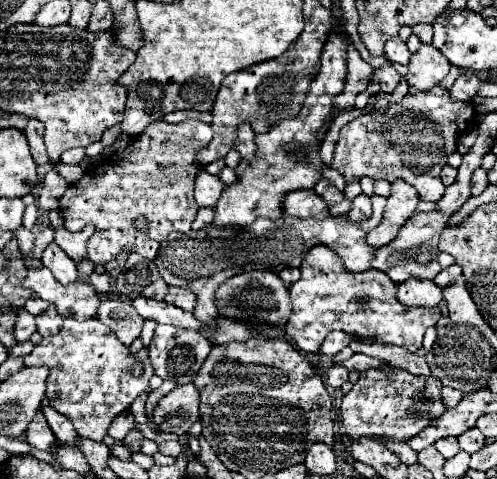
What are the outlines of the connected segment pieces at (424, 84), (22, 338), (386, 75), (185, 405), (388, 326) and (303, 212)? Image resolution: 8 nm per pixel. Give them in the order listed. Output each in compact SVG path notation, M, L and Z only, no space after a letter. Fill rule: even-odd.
M422 44L410 58L406 82L416 90L430 90L448 76L450 66L452 64L442 56L438 48L432 44Z
M20 310L18 320L16 320L16 328L14 328L14 338L16 342L26 342L30 340L30 336L36 332L36 322L34 316L28 314L26 310Z
M388 62L380 68L374 68L374 80L380 82L380 88L382 92L386 94L392 94L396 90L396 86L400 84L400 74L394 70L394 66Z
M192 382L176 386L156 404L152 410L152 422L162 432L172 432L178 436L186 434L186 430L198 420L198 402L200 394Z
M322 244L314 246L306 254L300 266L300 272L302 272L302 278L288 288L290 300L292 300L292 314L284 326L284 332L302 352L310 352L310 354L320 352L324 338L332 330L342 330L352 338L374 338L382 344L392 344L392 346L406 348L408 352L416 352L418 348L422 348L422 338L426 328L436 326L440 318L440 308L408 308L400 304L396 298L396 284L386 274L380 274L380 270L366 270L358 274L342 270L340 258Z
M294 190L284 198L284 214L296 218L326 218L328 204L314 190Z

